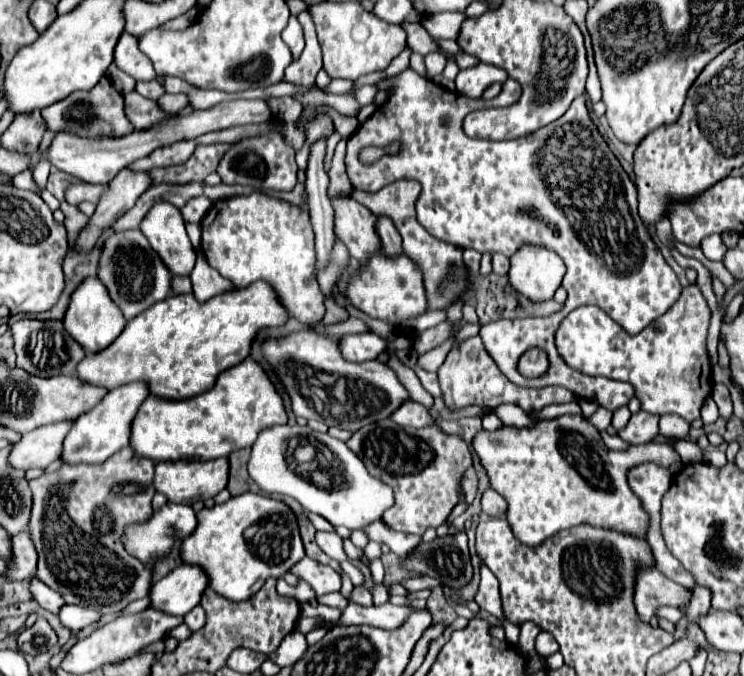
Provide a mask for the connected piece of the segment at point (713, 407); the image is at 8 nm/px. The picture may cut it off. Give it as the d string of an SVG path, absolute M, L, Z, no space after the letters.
M711 395L706 399L701 408L701 418L704 425L714 423L719 418L718 407Z

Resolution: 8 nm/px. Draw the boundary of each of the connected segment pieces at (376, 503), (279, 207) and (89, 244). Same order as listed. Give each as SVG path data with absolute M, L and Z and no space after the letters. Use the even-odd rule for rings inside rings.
M288 424L270 426L262 430L258 434L256 444L252 446L252 458L248 462L248 472L250 472L250 478L264 492L294 496L308 512L320 514L330 524L344 526L352 532L364 530L368 524L382 520L382 514L394 504L392 488L380 478L374 478L366 470L364 462L342 440L336 440L328 434L312 432L308 426L298 426L298 432ZM308 478L316 484L312 484ZM324 478L328 480L328 484L324 482Z
M264 194L234 196L214 202L200 222L202 250L212 268L236 288L266 280L274 286L282 304L304 326L324 318L324 294L314 276L316 250L308 210Z
M124 168L100 196L96 212L88 222L88 228L78 238L76 250L78 252L92 250L100 232L108 228L116 218L120 218L126 210L130 210L142 196L142 192L146 192L150 186L152 178L148 172L134 172L130 168Z

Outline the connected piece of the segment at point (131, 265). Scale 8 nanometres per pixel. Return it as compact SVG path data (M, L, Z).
M140 230L116 232L102 244L98 258L98 280L106 286L110 298L120 306L126 320L132 320L140 312L148 310L152 304L164 300L170 294L172 274L164 266L162 258L152 250L150 242Z

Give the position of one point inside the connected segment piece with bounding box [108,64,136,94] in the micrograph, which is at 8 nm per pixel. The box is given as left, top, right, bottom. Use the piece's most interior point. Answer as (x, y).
(122, 82)

